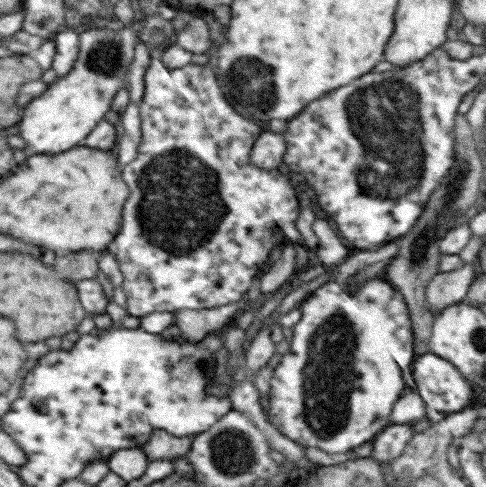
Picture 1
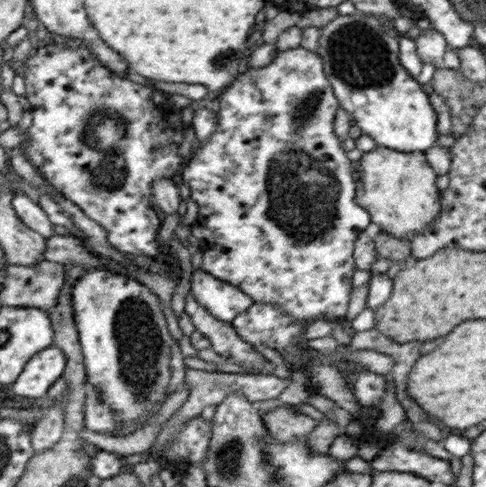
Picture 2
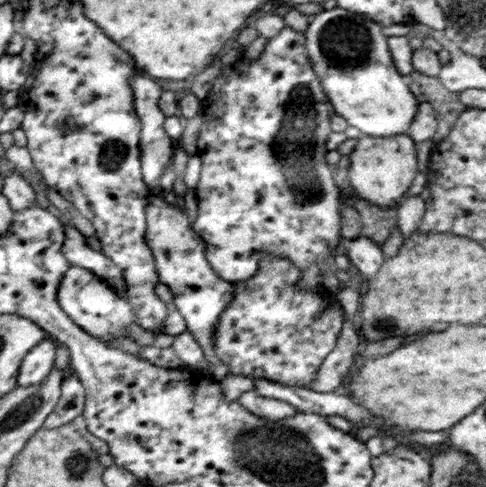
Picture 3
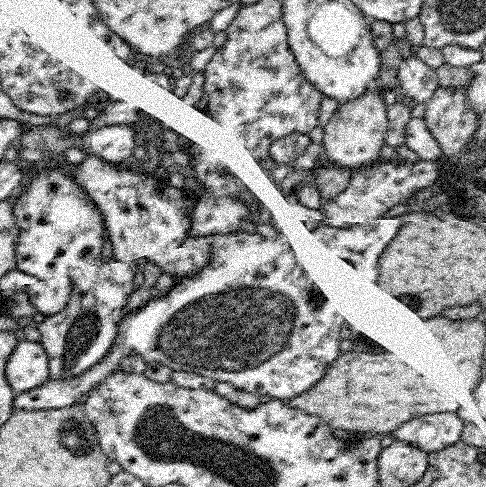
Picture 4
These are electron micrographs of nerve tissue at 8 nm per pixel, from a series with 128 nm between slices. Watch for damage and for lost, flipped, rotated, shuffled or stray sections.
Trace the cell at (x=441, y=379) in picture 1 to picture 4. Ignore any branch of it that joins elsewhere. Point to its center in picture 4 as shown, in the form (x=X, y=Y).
(x=30, y=369)

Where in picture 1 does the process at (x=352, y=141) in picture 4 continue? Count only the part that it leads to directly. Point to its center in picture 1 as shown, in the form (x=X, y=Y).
(x=70, y=202)

